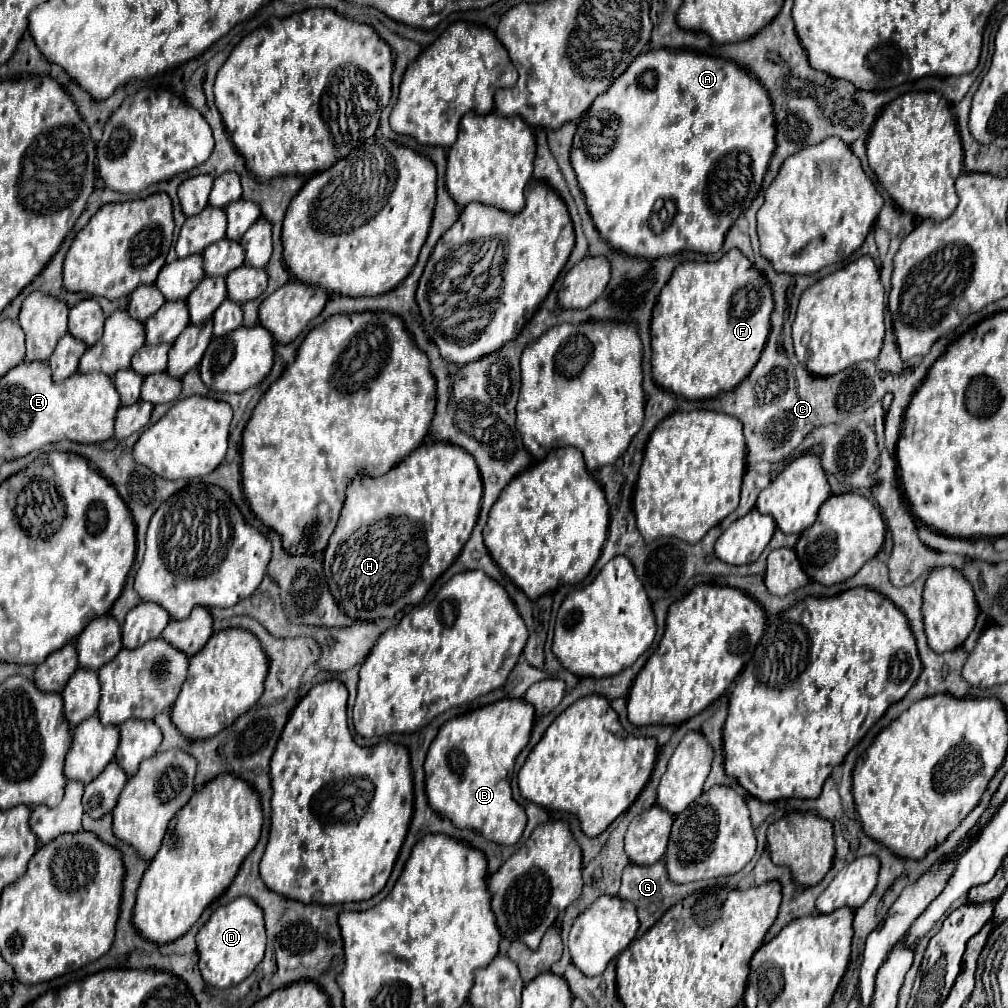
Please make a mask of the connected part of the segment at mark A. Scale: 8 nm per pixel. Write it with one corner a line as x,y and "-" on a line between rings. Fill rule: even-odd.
650,50
646,54
640,54
622,76
614,80
614,84
590,106
590,114
614,114
618,118
618,138
614,138
614,150
606,154
606,158
598,158
598,162
590,162
586,154
582,154
582,146
572,146
570,150
570,162
578,178
578,186
584,194
588,212
602,234
602,240
606,240
612,248
636,256
636,258
660,258
660,256
670,256
678,254
684,250
692,252
718,252
724,242
724,234
730,230
730,226
736,222
736,218
748,210
752,200
756,198
762,178
768,170
768,162
776,150
776,128
774,128
774,110
772,110
772,100
766,92
766,88
752,78
742,66
738,66
732,60
724,60
718,56
708,56
692,50

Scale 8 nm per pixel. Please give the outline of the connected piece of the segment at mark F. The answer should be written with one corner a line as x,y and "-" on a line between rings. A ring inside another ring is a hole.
738,248
726,252
716,262
682,262
678,266
678,270
674,270
670,282
666,282
666,286
662,288
662,292
658,296
658,302
654,306
654,314
652,314
650,332
652,332
652,376
654,376
654,380
664,390
670,390
670,392
674,392
678,396
684,396
686,400
714,398
720,392
734,390
750,374
750,370
756,366
756,362
758,362
758,358
760,358
760,354
764,350
764,344
766,344
768,334
770,334
770,316
772,316
772,312
774,312
774,298
772,298
770,282
752,266
752,262

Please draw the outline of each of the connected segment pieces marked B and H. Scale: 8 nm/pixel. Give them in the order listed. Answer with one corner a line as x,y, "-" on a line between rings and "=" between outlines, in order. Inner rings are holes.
506,698
482,708
476,708
468,714
456,716
448,722
444,722
428,750
424,770
426,770
426,796
430,806
448,816
454,826
458,828
472,828
480,832
486,840
492,840
496,844
512,846
520,840
524,828
526,828
526,812
522,806
512,798
512,774
514,774
514,762
516,756
522,752
522,748
528,744
532,726
534,726
536,714
534,706
530,706
522,698
=
424,442
420,448
416,448
410,456
406,456
398,466
394,466
390,472
386,472
380,478
356,478
350,482
348,486
348,494
346,494
346,504
342,510
342,518
338,522
338,528
334,530
328,548
324,550
324,574
330,586
330,592
334,596
334,600
338,602
340,610
346,612
350,618
354,620
378,620
378,618
394,618
396,612
400,612
406,606
416,606
424,600
426,592
430,590
430,586
434,584
434,580
458,558
460,550
464,548
466,540
470,538
478,514
480,514
480,500
482,500
482,478
478,472
478,466
474,462
474,458
460,446
448,444
448,442

